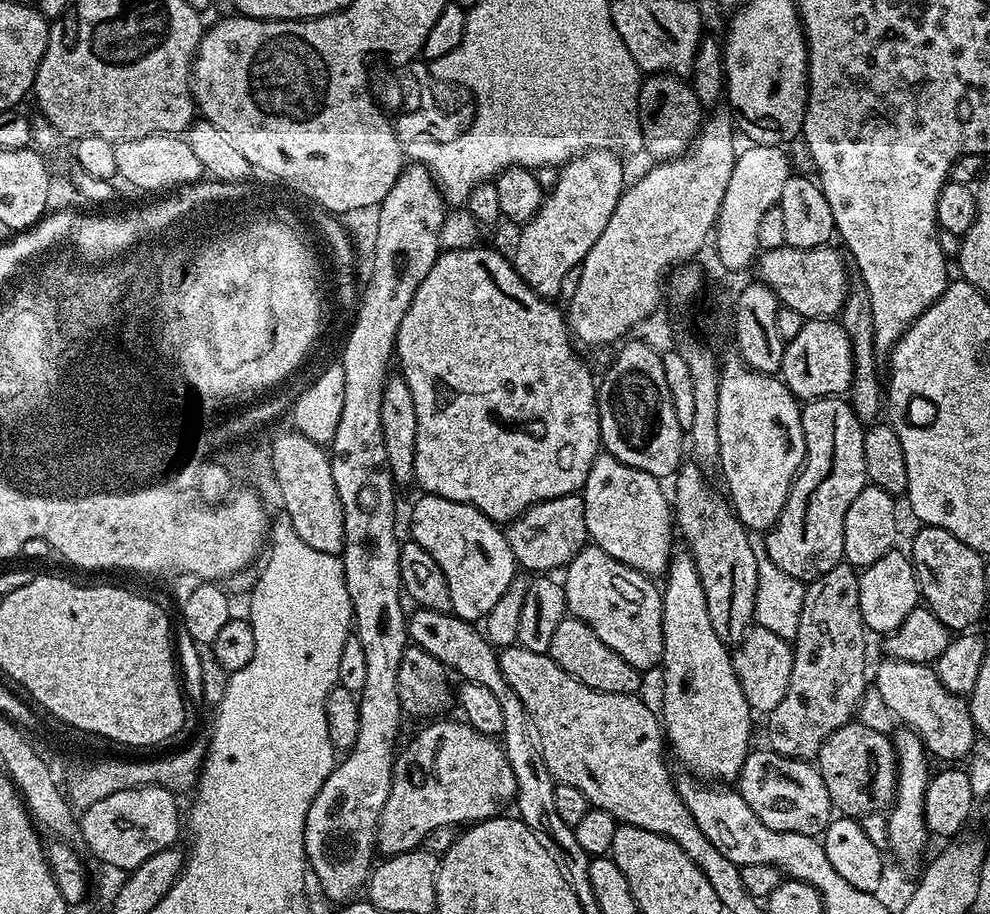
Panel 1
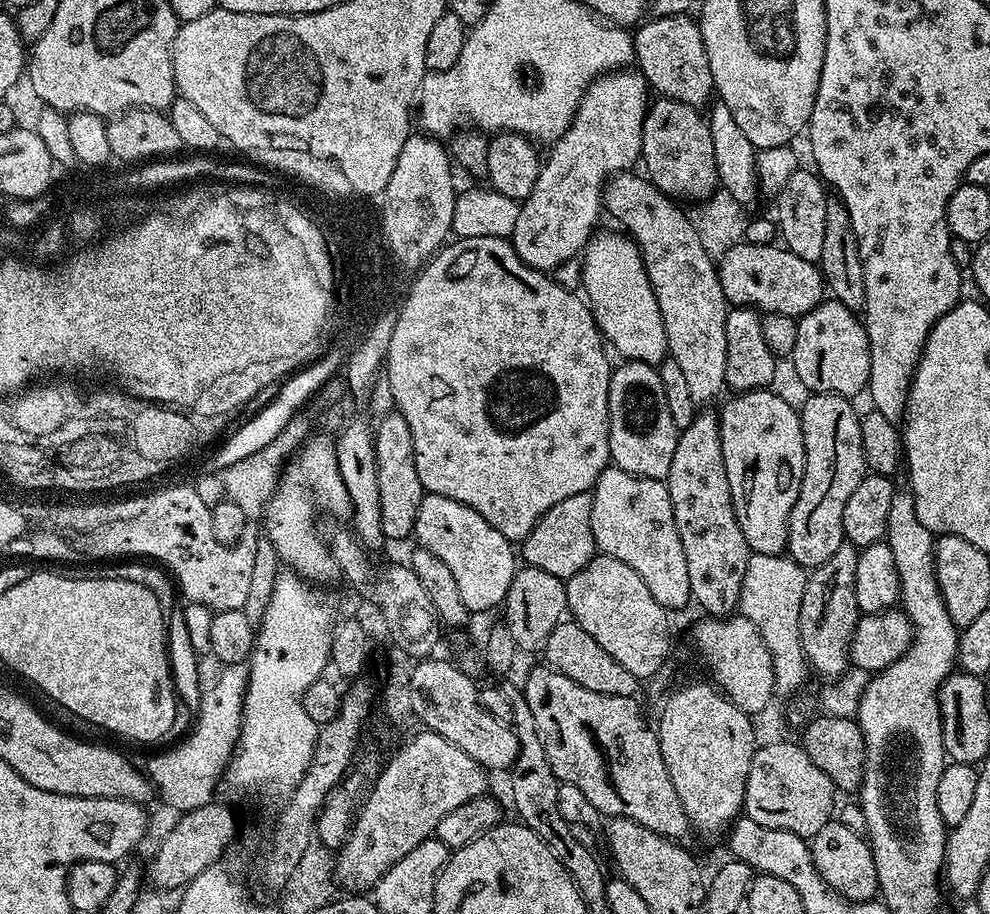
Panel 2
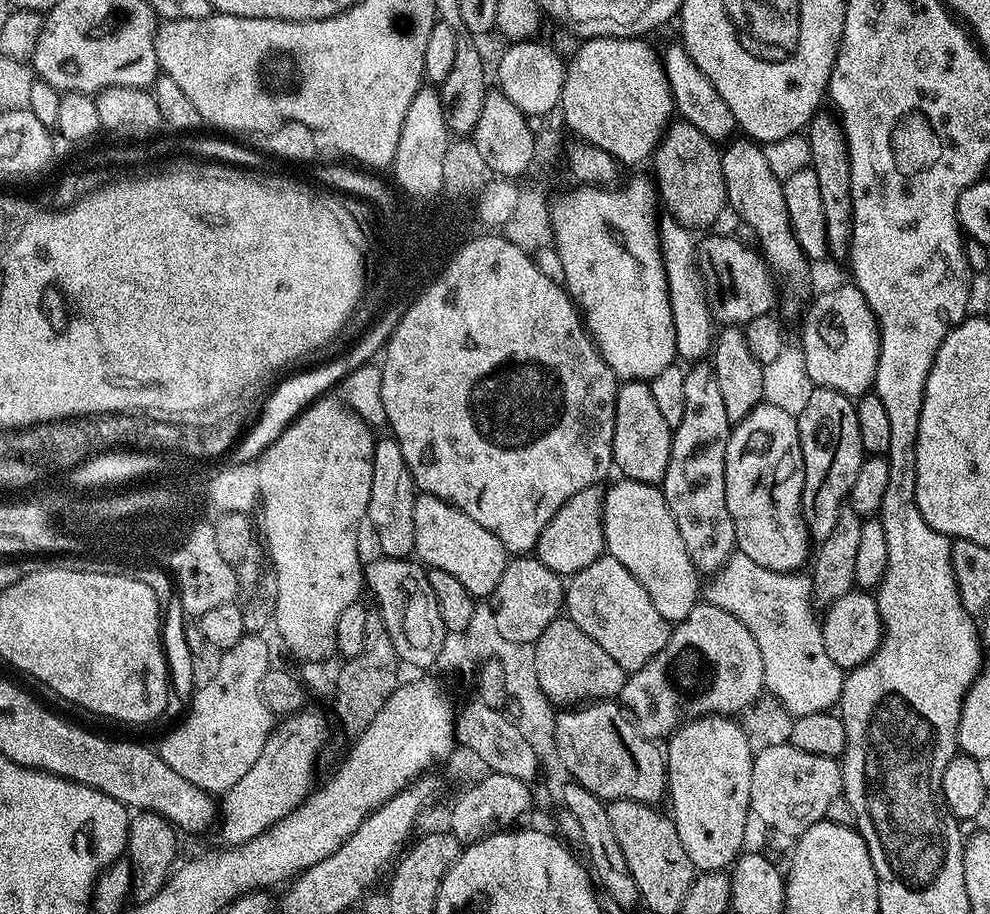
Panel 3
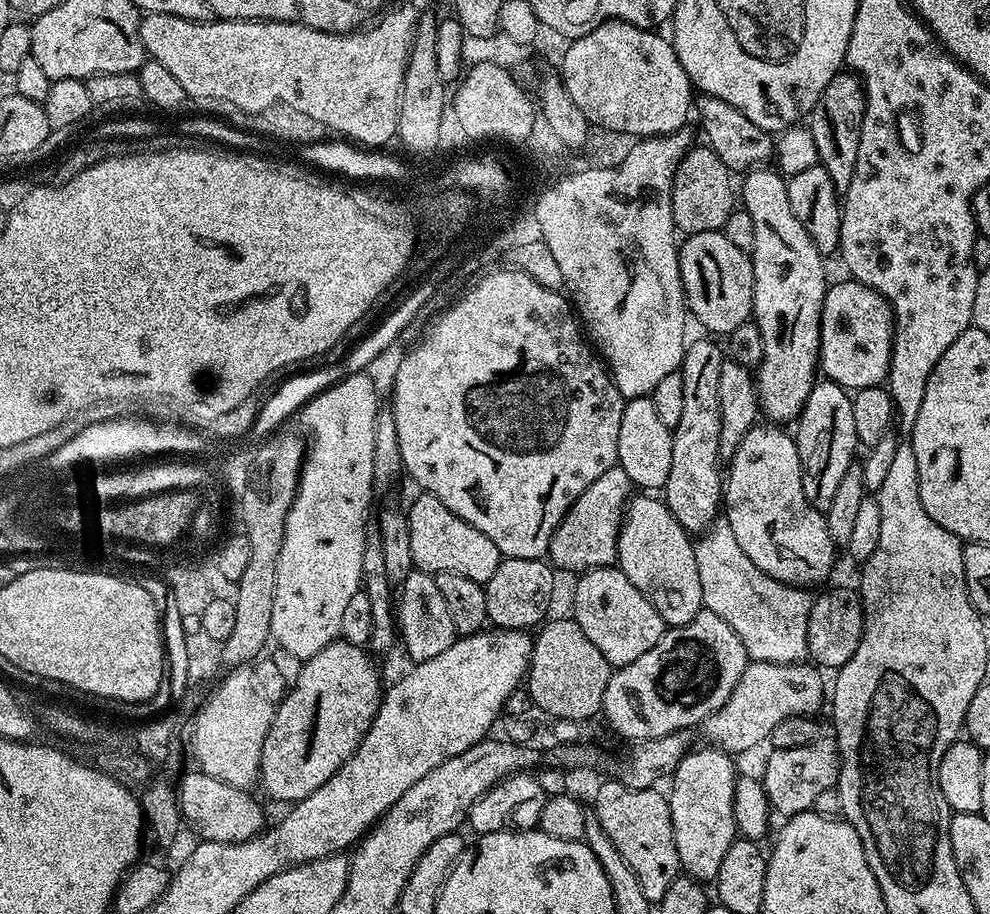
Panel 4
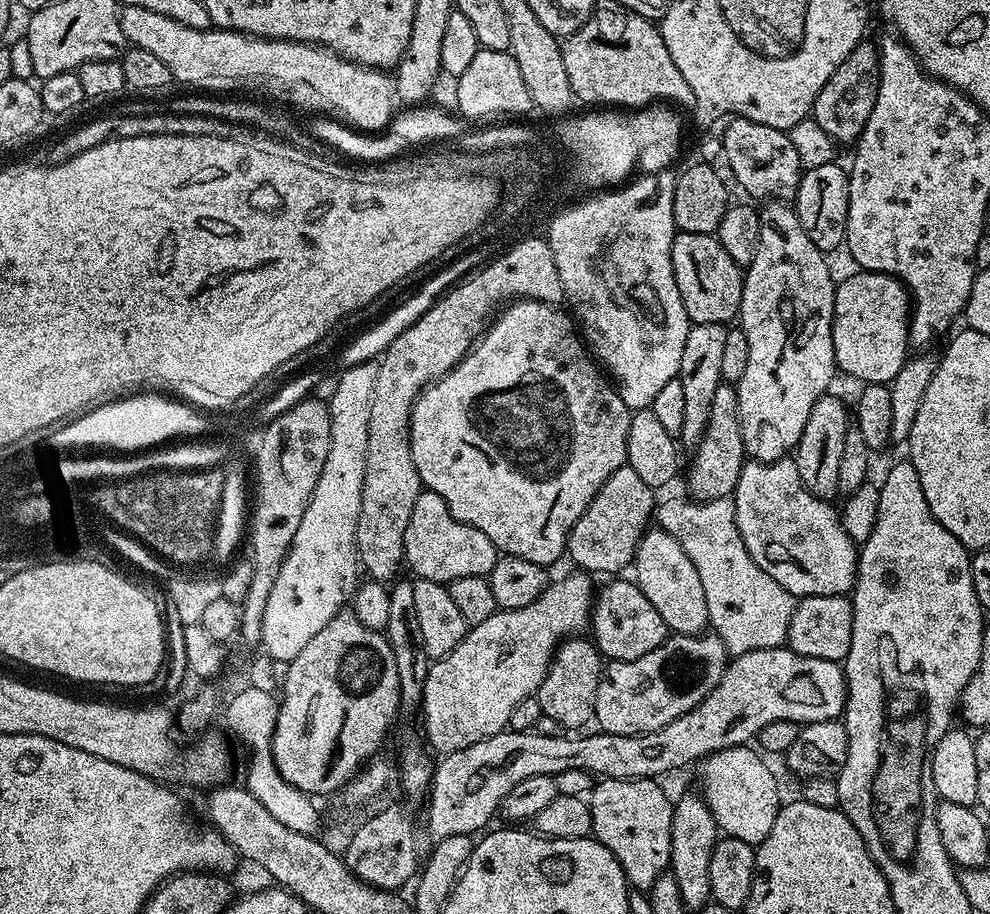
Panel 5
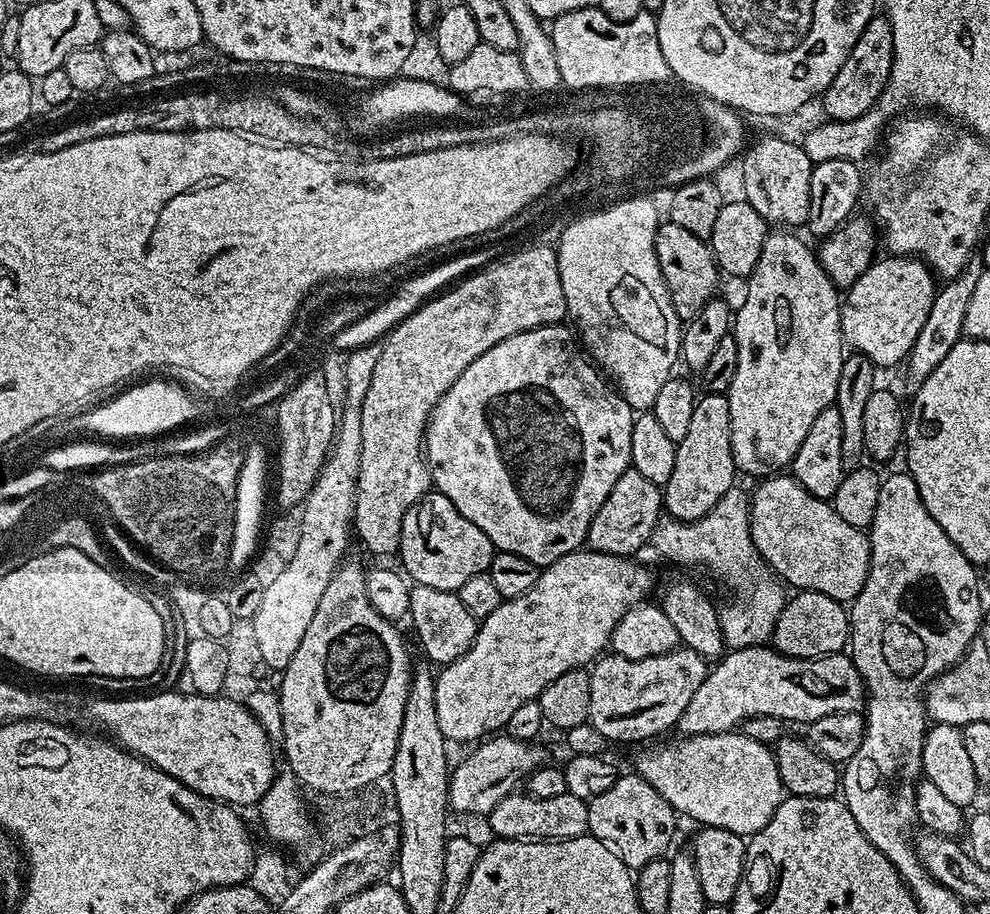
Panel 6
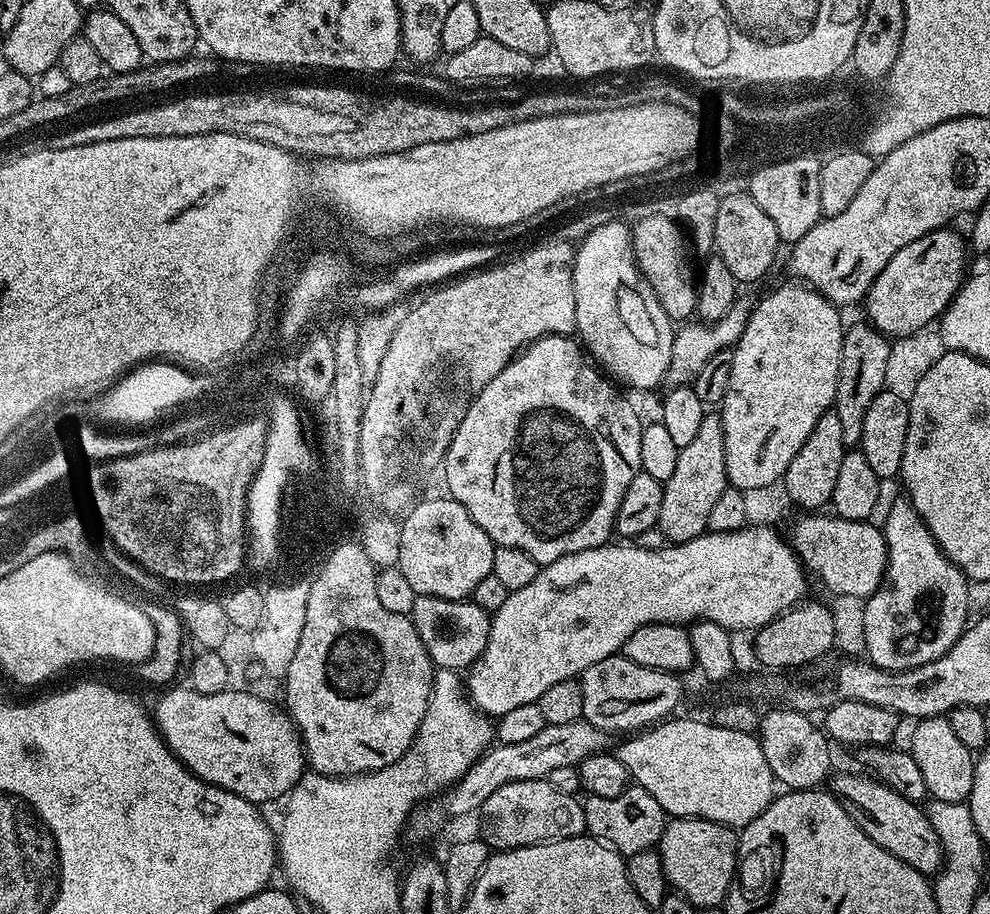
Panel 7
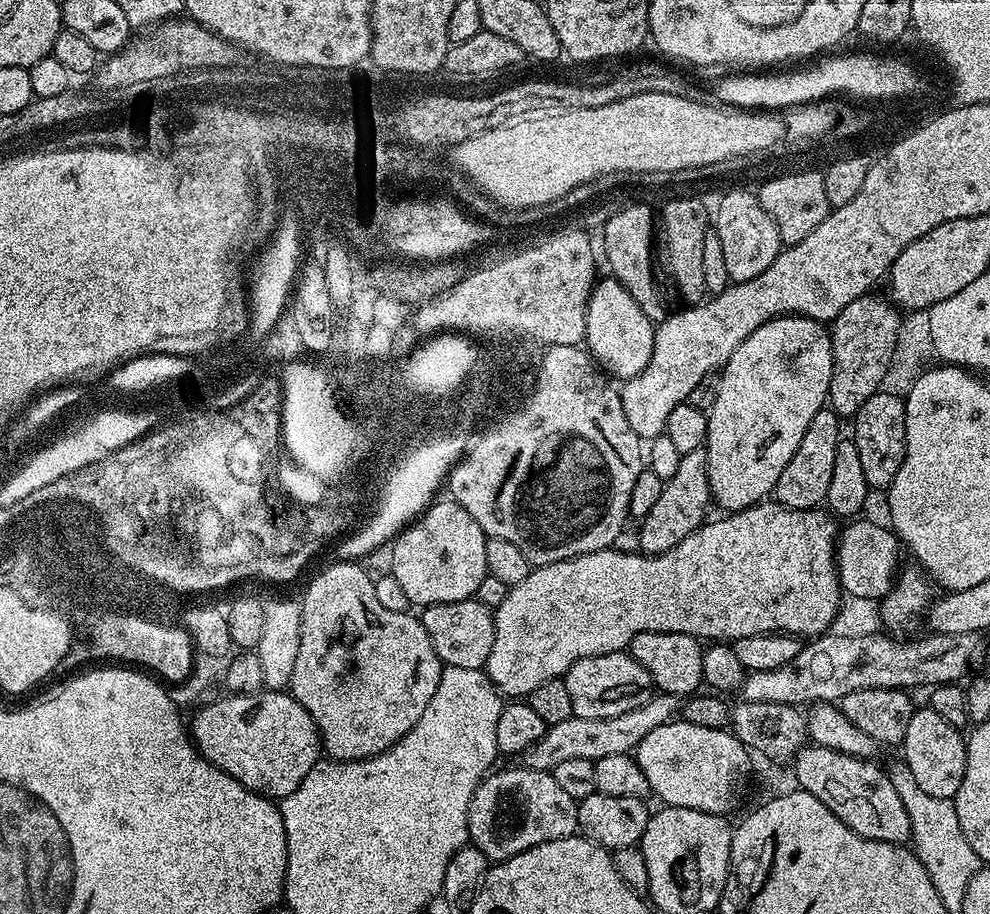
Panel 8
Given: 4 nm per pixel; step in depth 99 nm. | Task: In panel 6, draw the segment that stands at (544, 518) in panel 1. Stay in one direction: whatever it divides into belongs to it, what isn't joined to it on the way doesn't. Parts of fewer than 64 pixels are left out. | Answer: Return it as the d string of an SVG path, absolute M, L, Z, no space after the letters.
M633 467L614 482L614 490L610 490L610 498L602 502L594 522L590 522L590 530L586 541L587 547L594 552L611 556L635 557L640 547L647 545L654 534L654 526L662 515L664 498L661 485L650 482L643 474Z

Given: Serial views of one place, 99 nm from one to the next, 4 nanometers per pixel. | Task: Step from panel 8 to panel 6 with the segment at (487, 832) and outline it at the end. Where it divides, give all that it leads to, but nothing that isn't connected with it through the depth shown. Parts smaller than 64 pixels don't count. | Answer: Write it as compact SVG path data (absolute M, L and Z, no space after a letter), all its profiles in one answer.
M564 792L552 798L534 798L527 794L509 794L494 806L494 810L487 813L486 821L492 827L492 836L502 840L526 840L529 842L547 842L550 840L569 840L578 838L588 832L588 801L574 798L574 794Z

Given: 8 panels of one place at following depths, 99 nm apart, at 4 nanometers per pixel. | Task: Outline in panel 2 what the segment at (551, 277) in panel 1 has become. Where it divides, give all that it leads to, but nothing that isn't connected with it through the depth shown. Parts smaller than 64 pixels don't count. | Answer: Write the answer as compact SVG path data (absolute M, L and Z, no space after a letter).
M617 70L614 72L605 72L603 76L598 76L598 77L596 77L595 80L593 80L591 86L588 87L588 89L584 92L584 97L581 98L581 100L580 100L580 105L578 106L578 110L574 114L574 118L572 119L572 124L569 126L569 128L567 130L565 130L565 132L563 132L560 135L559 140L555 141L555 143L553 143L551 145L552 153L550 153L549 156L546 156L546 159L543 161L543 163L541 163L540 173L538 174L538 182L534 182L534 190L530 190L528 199L523 201L523 203L521 203L521 205L520 205L520 213L518 214L518 222L514 222L514 230L512 231L512 235L511 235L510 239L512 241L512 245L514 246L514 250L518 254L518 258L522 258L522 262L526 262L532 268L537 268L537 270L539 270L539 272L551 273L562 262L566 262L567 260L575 260L575 259L577 259L577 257L579 257L581 255L581 253L583 253L584 247L586 247L588 245L589 240L591 240L594 235L594 229L597 227L597 225L595 226L595 224L598 223L600 220L600 212L601 212L601 216L602 216L602 209L604 208L604 186L605 186L606 181L609 178L615 176L616 173L618 173L618 172L623 172L625 170L631 169L633 167L632 163L634 163L635 160L637 163L637 161L639 161L641 159L640 147L642 146L642 134L644 133L644 116L645 116L645 114L648 113L649 103L650 103L650 89L648 87L648 82L647 82L647 80L644 79L643 76L640 75L639 71Z

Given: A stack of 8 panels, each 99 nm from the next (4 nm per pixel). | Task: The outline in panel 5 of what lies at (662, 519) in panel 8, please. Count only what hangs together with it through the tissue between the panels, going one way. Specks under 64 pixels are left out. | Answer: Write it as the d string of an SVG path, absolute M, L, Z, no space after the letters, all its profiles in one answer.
M721 382L714 390L714 403L710 408L710 422L706 422L704 437L695 445L692 465L688 468L687 495L697 502L717 500L732 496L736 483L746 463L746 453L740 429L740 411L736 401L736 389L731 384Z

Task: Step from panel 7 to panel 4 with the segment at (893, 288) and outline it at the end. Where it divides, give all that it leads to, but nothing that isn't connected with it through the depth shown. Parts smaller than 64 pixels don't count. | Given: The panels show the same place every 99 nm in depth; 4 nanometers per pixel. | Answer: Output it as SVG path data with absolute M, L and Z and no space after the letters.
M845 278L841 284L833 283L824 295L820 311L820 363L819 371L827 379L840 384L846 390L874 388L883 385L888 378L888 367L892 357L892 306L882 294L870 286Z

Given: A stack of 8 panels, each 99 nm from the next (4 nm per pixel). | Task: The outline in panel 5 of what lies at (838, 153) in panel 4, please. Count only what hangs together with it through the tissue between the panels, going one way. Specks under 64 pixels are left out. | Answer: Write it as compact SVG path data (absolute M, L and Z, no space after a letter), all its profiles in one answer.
M861 42L854 50L850 50L850 54L846 54L846 62L842 62L842 66L830 74L830 82L822 86L810 113L811 119L816 120L824 133L840 146L852 146L859 140L878 98L880 53L875 43L868 43Z

